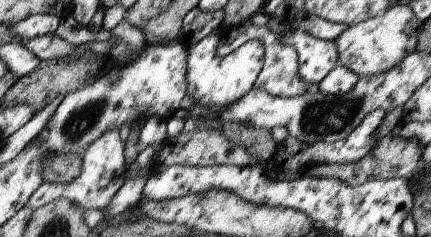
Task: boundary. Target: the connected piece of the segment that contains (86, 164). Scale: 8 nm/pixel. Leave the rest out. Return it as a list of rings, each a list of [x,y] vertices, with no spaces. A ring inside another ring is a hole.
[[[116,127],[106,129],[95,141],[92,141],[81,154],[82,162],[80,174],[69,183],[49,183],[43,181],[35,190],[26,207],[31,211],[38,210],[49,202],[59,198],[67,198],[83,209],[98,209],[104,212],[108,208],[111,198],[123,184],[124,168],[124,143]]]

